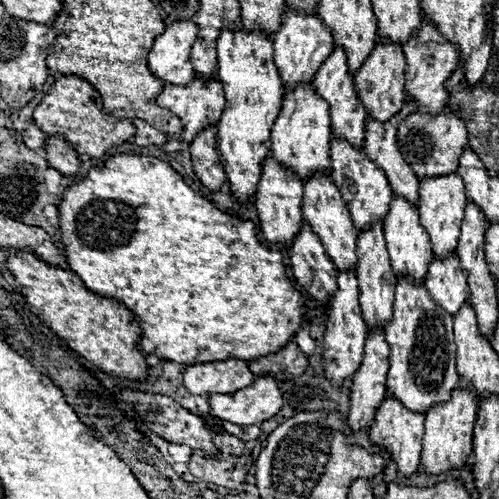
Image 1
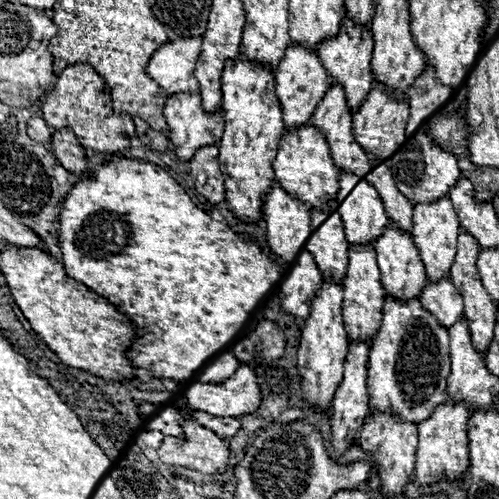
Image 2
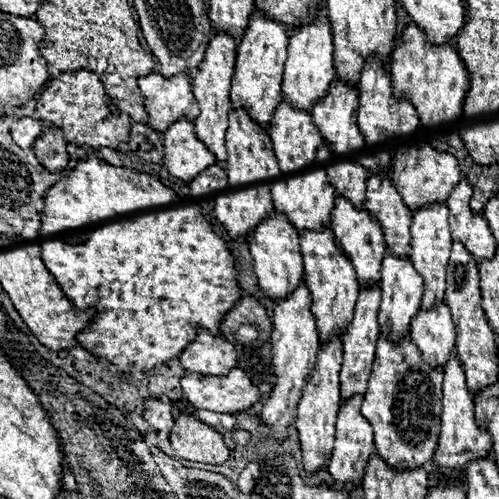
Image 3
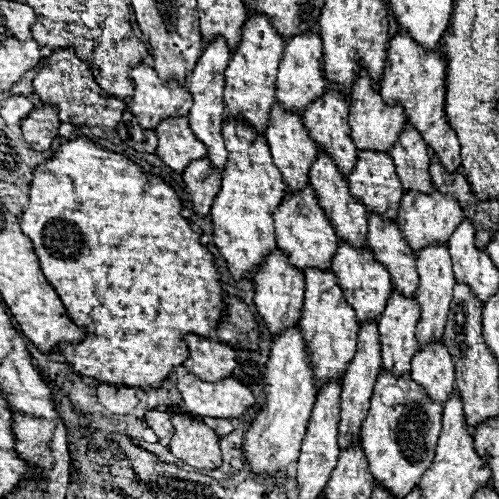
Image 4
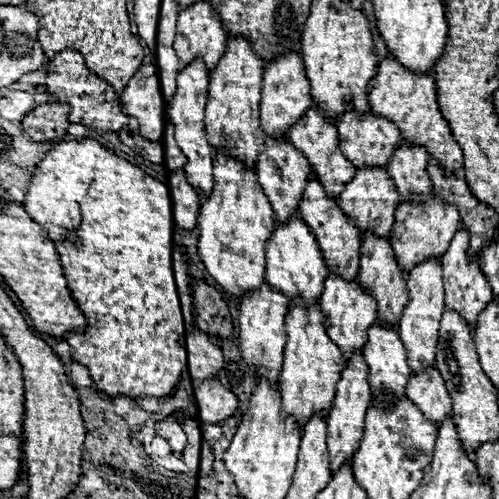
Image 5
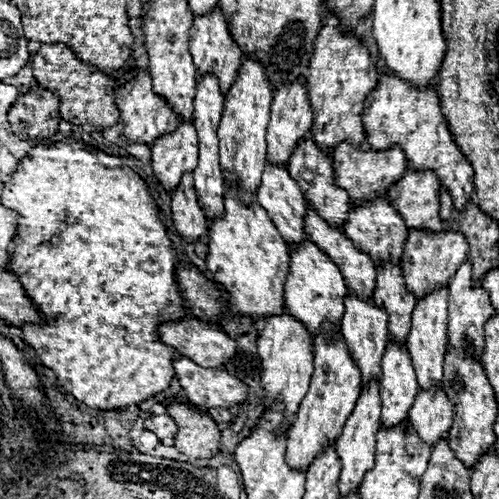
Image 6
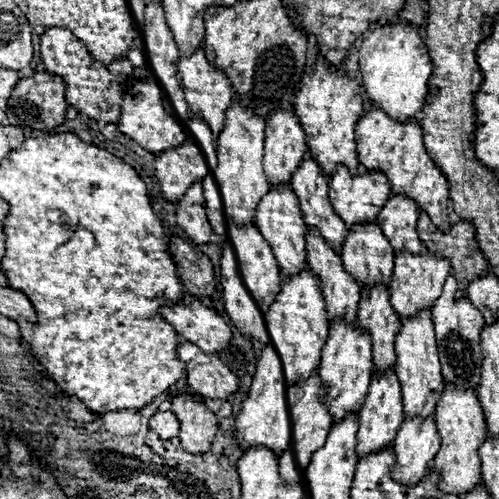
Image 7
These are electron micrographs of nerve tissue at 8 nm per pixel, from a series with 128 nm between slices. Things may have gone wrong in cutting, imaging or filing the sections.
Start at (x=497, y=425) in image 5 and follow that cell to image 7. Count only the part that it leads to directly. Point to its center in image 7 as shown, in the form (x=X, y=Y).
(x=460, y=419)

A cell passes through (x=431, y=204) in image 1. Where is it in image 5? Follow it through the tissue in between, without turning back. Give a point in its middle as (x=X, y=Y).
(x=418, y=332)

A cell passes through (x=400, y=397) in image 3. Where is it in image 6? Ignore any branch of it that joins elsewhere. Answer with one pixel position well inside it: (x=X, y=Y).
(x=391, y=487)

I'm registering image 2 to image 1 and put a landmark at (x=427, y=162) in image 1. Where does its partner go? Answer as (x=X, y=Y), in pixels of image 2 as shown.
(x=418, y=172)

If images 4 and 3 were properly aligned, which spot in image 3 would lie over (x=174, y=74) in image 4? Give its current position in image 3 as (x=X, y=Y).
(x=177, y=88)

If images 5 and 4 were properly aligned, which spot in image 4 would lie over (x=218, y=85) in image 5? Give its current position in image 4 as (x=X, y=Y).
(x=235, y=86)

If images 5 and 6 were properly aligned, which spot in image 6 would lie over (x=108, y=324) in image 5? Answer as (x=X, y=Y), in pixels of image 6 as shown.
(x=85, y=322)

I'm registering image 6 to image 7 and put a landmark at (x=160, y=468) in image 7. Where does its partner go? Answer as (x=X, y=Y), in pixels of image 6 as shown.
(x=156, y=470)

